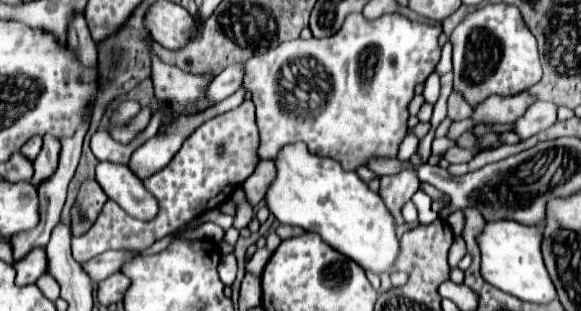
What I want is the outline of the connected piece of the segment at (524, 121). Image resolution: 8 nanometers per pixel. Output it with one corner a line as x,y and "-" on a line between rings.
533,102
527,112
513,122
513,132
523,140
547,130
557,120
557,106
553,102

